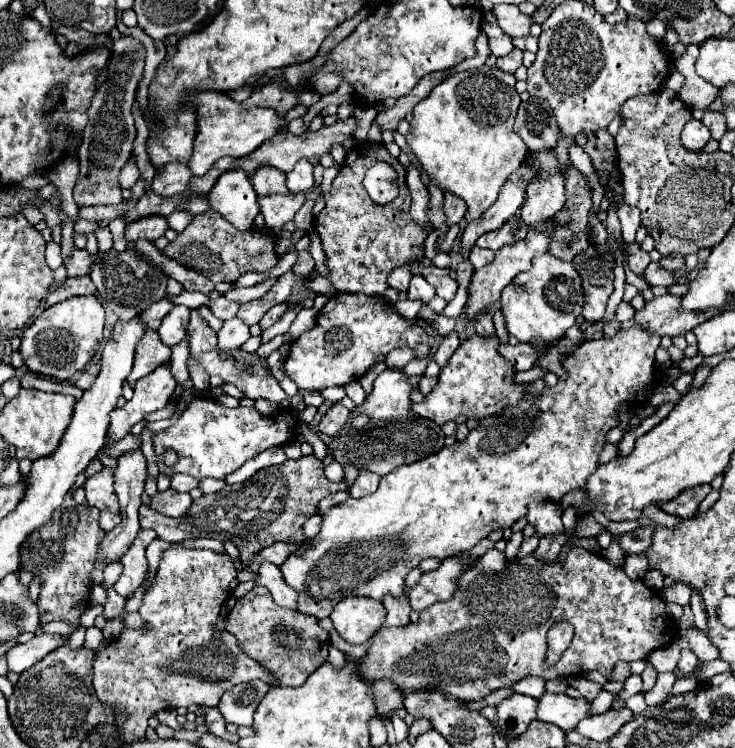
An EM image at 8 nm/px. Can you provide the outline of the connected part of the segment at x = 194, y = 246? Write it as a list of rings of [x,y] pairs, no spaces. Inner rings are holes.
[[[207,210],[199,216],[193,218],[193,222],[173,240],[165,250],[165,256],[175,258],[179,264],[201,272],[207,276],[213,284],[217,282],[229,282],[233,284],[241,274],[247,272],[269,272],[271,268],[277,266],[279,256],[275,252],[275,238],[273,234],[263,228],[263,230],[237,230],[233,224],[229,224],[219,212]]]

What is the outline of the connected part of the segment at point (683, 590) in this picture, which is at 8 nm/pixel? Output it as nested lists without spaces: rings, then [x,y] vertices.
[[[676,582],[673,586],[662,590],[662,597],[666,603],[689,605],[692,588],[682,582]]]

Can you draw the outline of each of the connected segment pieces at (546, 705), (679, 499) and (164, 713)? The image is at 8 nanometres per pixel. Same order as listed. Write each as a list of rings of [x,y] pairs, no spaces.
[[[545,692],[539,698],[537,720],[557,724],[565,732],[573,730],[577,722],[585,716],[589,716],[589,704],[583,698],[575,700],[567,694],[551,694],[551,692]]]
[[[699,484],[697,488],[687,488],[687,492],[681,492],[679,496],[675,496],[673,500],[669,500],[665,504],[659,504],[659,508],[677,518],[691,518],[697,514],[701,500],[709,492],[711,492],[711,484]]]
[[[159,710],[155,716],[159,718],[159,722],[169,724],[173,730],[179,730],[179,732],[185,730],[181,724],[177,724],[177,720],[175,720],[175,718],[177,718],[177,712],[175,712],[175,710]]]

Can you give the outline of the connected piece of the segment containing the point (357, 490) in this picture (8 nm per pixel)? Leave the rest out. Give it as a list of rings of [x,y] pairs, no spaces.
[[[359,472],[359,478],[355,480],[355,484],[349,490],[351,498],[363,498],[367,494],[373,494],[379,486],[379,476],[371,474],[371,472]]]

